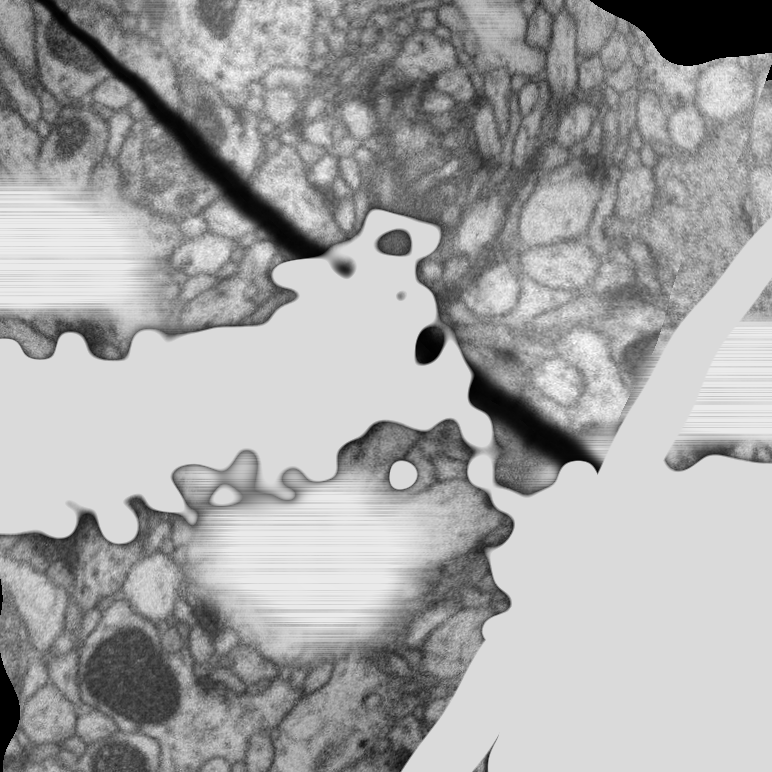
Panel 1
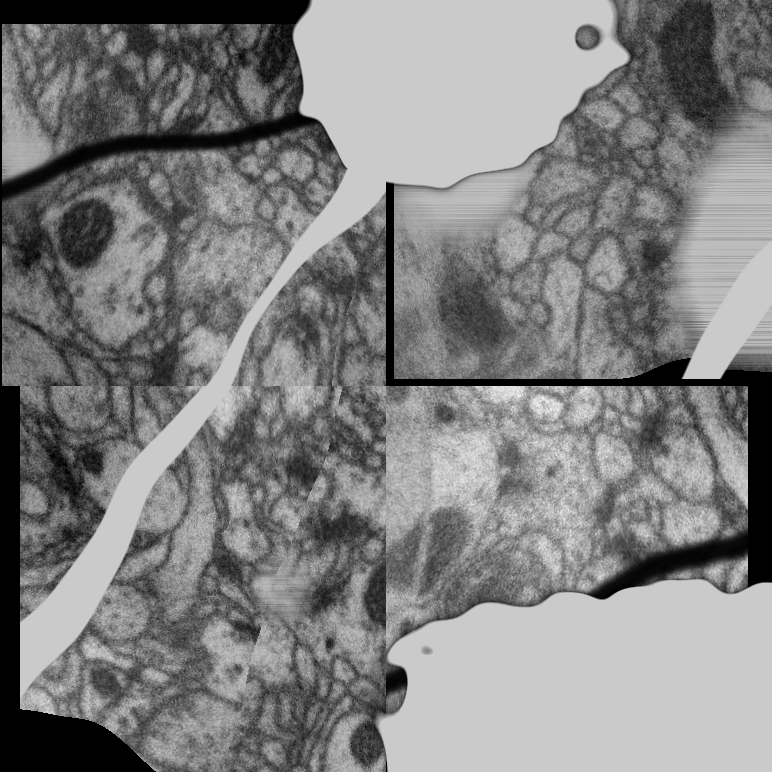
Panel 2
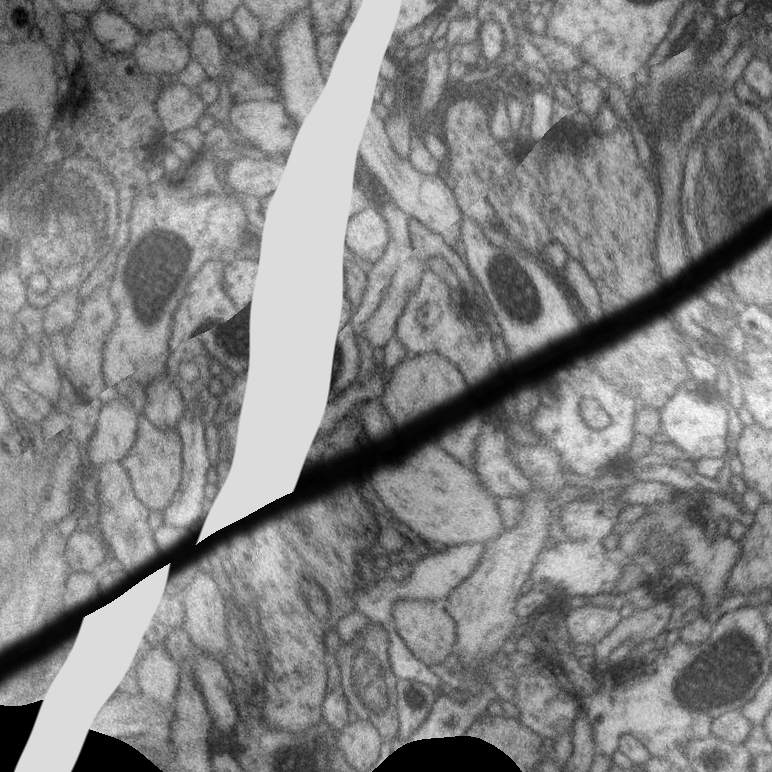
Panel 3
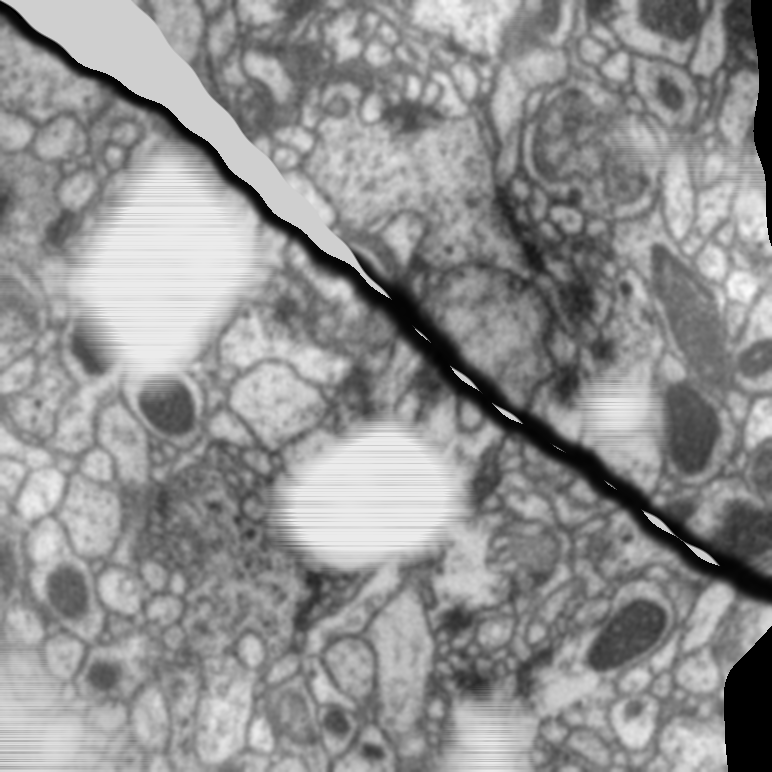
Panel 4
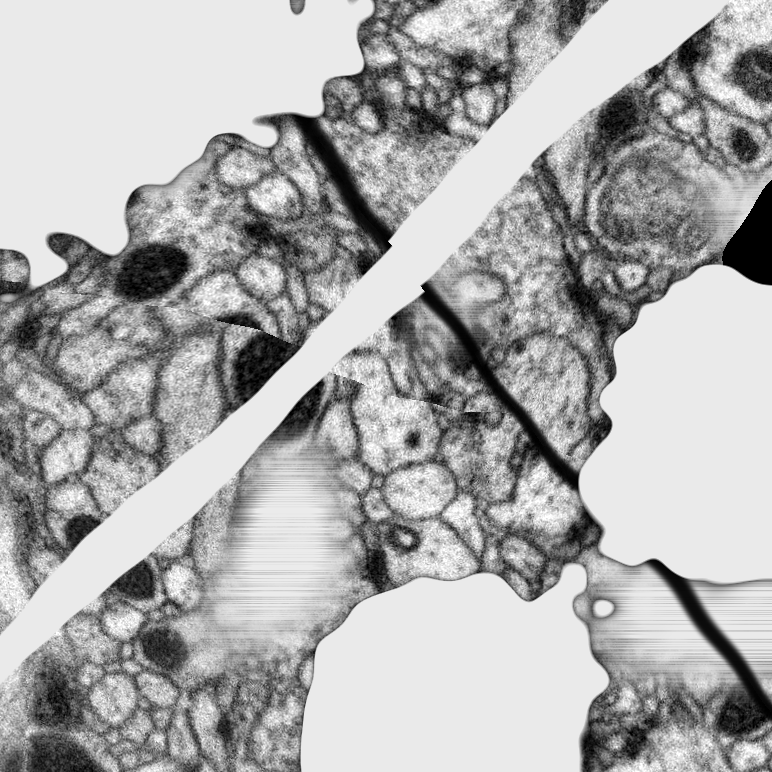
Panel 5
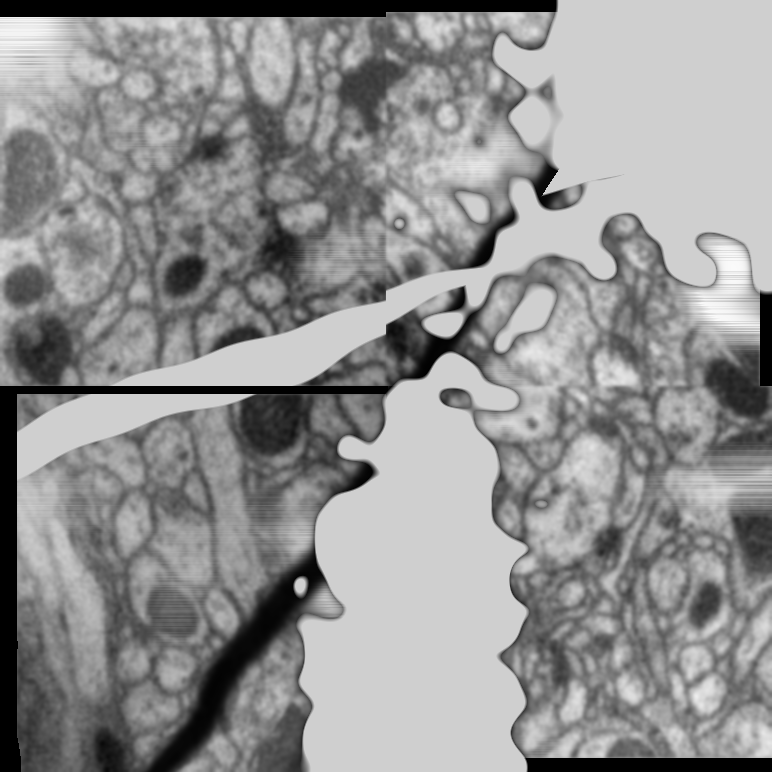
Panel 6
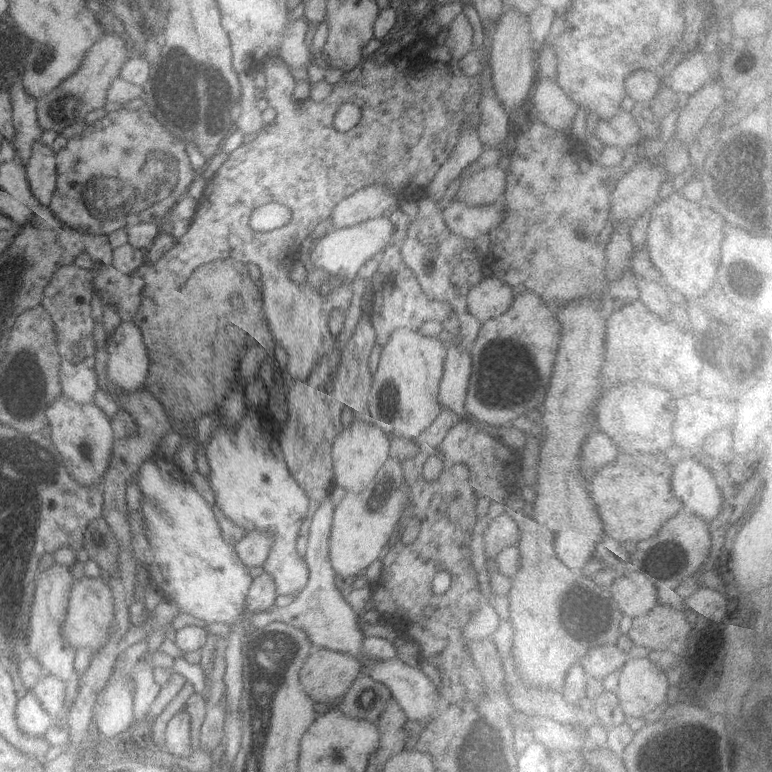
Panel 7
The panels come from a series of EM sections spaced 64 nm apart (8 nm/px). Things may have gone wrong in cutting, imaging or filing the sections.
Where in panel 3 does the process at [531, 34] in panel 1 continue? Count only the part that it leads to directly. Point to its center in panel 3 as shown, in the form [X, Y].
[330, 6]

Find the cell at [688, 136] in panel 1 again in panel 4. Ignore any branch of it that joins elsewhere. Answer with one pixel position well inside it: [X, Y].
[16, 134]

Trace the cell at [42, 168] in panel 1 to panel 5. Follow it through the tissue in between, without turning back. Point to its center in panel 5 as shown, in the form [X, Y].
[746, 144]

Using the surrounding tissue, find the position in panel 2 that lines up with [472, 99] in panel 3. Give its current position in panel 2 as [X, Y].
[127, 71]

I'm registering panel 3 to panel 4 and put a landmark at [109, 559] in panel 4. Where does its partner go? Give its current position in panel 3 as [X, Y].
[172, 515]

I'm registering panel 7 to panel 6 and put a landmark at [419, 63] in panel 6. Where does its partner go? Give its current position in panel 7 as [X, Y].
[373, 63]

